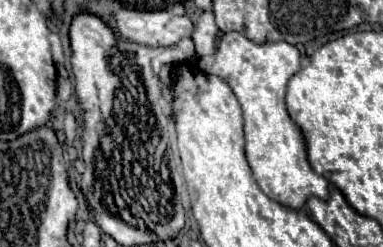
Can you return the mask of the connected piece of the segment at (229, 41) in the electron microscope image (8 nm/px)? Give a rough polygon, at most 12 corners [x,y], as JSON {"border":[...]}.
{"border":[[221,37],[193,65],[237,95],[247,163],[267,197],[329,197],[285,105],[301,53]]}

